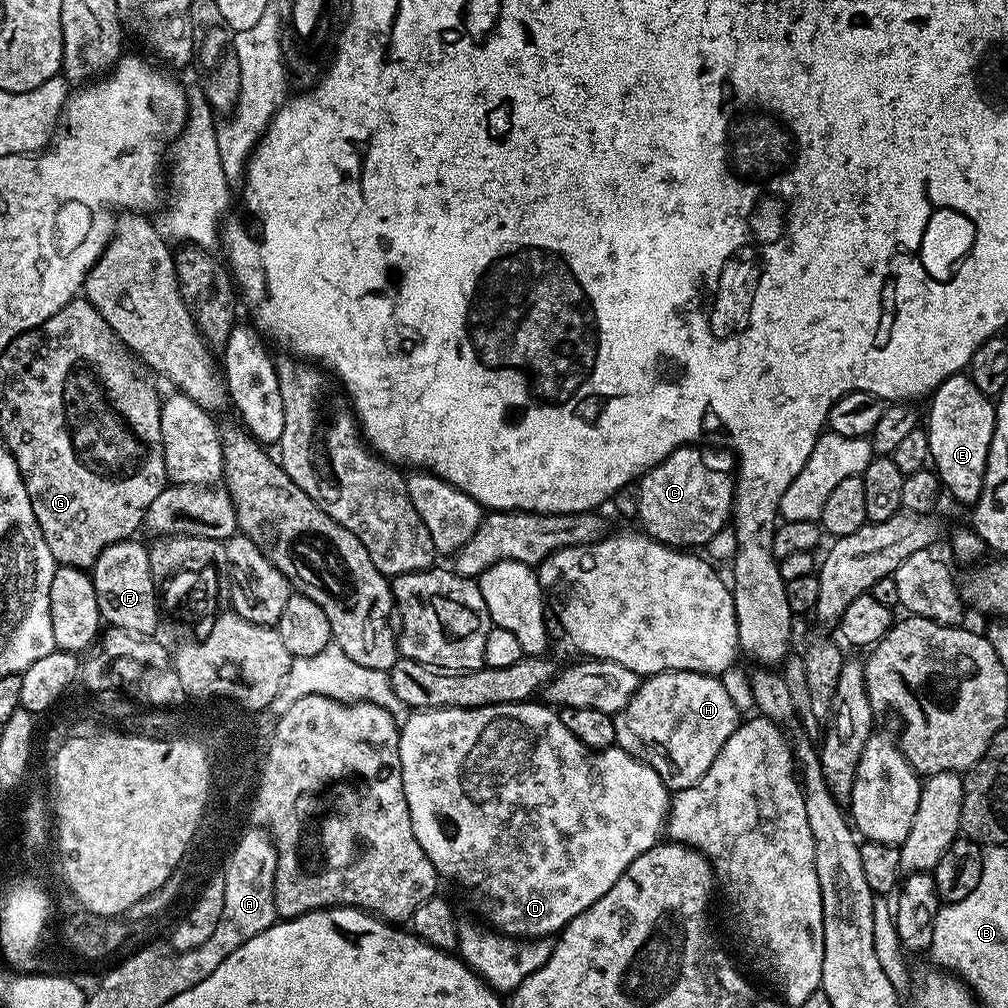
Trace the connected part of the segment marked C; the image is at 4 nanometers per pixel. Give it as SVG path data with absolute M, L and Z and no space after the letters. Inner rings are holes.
M685 446L674 450L638 481L639 527L659 544L677 550L700 550L714 534L730 524L732 502L736 499L733 453L702 449Z

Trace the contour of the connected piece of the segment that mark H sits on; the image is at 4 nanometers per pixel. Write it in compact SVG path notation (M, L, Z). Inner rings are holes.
M674 670L645 677L637 690L640 696L634 694L630 702L613 715L620 728L628 728L628 724L632 724L632 728L640 728L640 724L648 724L648 720L652 720L652 712L656 712L656 708L664 708L664 700L668 700L668 708L684 708L684 704L676 704L676 696L684 696L684 688L688 688L688 752L636 752L633 756L636 760L644 756L644 763L655 769L672 792L696 785L741 723L741 713L719 677L711 673ZM648 708L652 708L652 712L648 712ZM666 763L671 764L673 770L666 770Z

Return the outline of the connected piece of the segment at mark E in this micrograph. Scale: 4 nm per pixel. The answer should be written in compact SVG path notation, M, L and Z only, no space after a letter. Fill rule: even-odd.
M995 403L991 408L984 408L984 416L980 416L980 408L976 408L976 416L952 416L952 420L948 420L948 412L936 412L936 408L928 404L926 416L931 463L941 485L947 495L949 492L958 503L965 506L975 504L984 488L984 471L988 465L988 451L996 425Z

